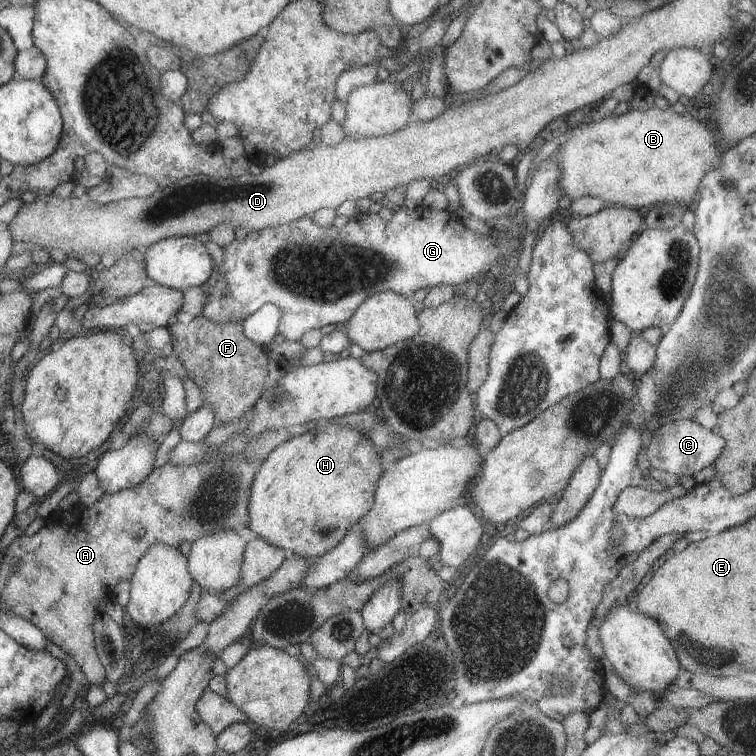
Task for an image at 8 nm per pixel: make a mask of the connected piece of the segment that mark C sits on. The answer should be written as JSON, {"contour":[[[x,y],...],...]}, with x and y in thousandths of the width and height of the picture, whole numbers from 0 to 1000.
{"contour":[[[893,556],[878,561],[864,570],[856,589],[856,611],[860,618],[869,619],[890,630],[914,630],[929,619],[938,616],[956,595],[958,582],[942,569],[933,569],[918,556]]]}

